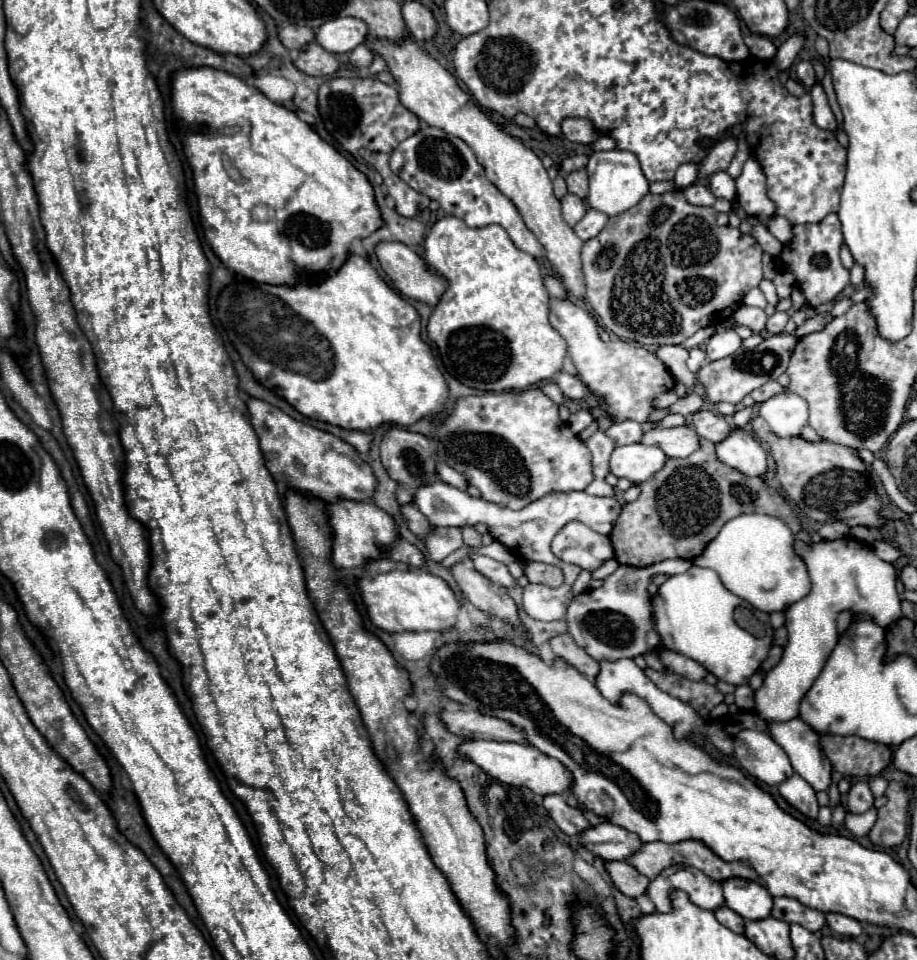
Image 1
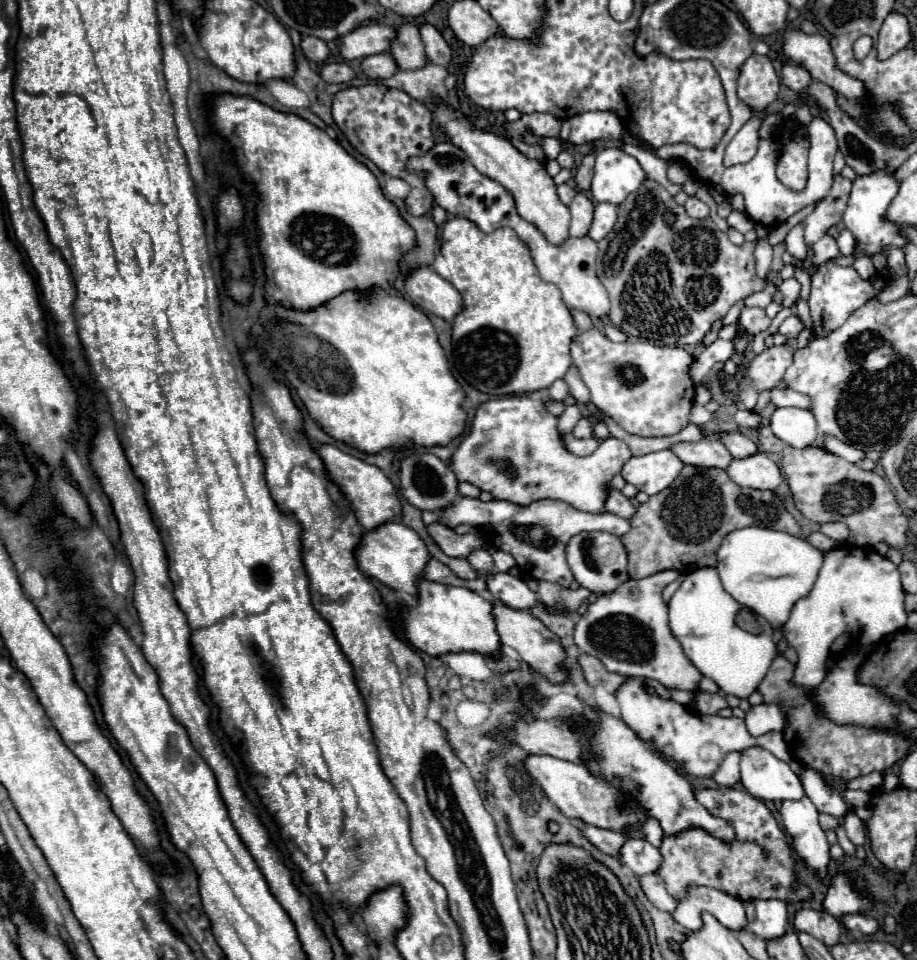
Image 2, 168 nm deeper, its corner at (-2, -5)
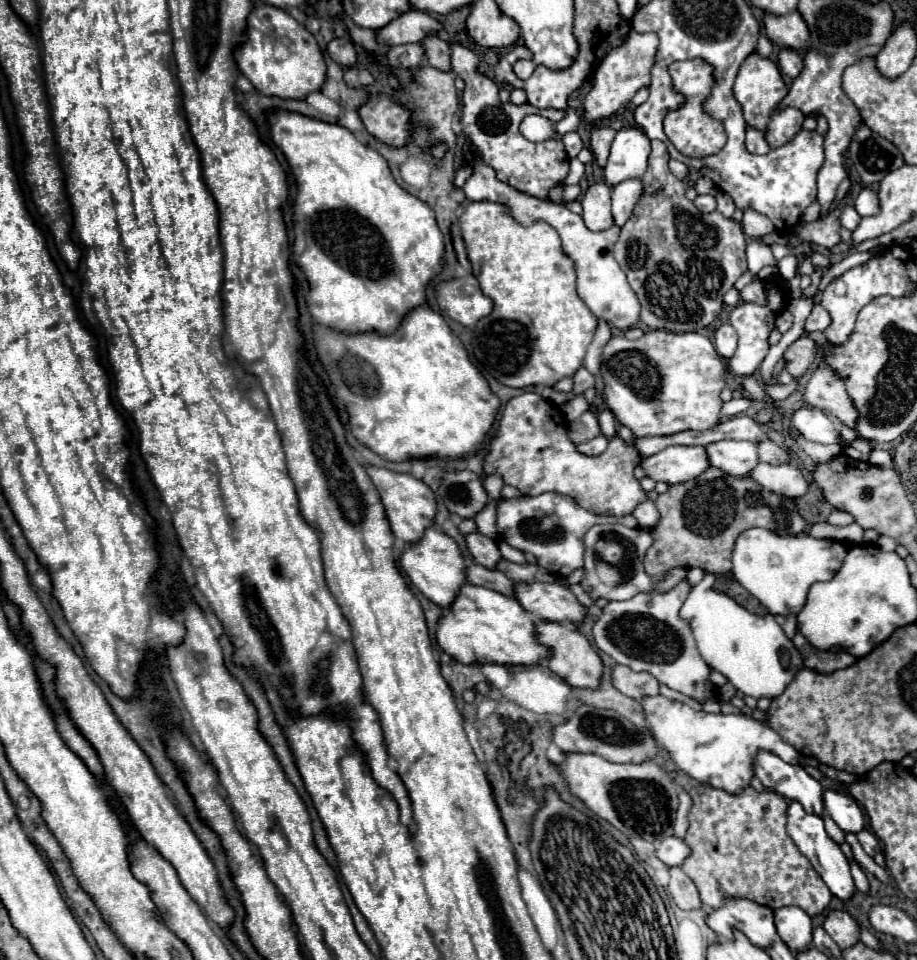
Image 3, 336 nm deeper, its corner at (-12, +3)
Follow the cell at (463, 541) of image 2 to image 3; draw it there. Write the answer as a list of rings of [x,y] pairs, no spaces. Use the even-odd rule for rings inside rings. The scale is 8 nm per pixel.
[[[478,532],[468,534],[466,544],[468,544],[470,554],[476,558],[476,562],[482,564],[484,568],[496,568],[498,560],[502,558],[496,540],[492,540],[492,538],[484,536],[484,534],[478,534]]]

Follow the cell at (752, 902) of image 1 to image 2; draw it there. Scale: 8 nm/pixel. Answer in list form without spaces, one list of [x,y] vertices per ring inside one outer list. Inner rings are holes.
[[[746,900],[746,928],[764,940],[778,938],[788,928],[788,910],[782,900]]]

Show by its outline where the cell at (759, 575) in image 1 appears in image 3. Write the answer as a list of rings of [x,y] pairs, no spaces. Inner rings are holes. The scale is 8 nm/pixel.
[[[766,528],[742,532],[734,546],[734,578],[768,608],[770,614],[798,614],[806,604],[806,594],[814,582],[832,580],[842,566],[848,546],[838,540],[816,540],[808,534],[778,536]]]

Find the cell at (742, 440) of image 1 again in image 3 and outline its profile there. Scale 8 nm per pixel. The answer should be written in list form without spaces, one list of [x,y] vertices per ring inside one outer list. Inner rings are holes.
[[[760,462],[752,470],[752,478],[762,484],[768,492],[790,496],[790,498],[802,498],[808,492],[808,482],[802,476],[802,472],[792,464],[766,464]]]

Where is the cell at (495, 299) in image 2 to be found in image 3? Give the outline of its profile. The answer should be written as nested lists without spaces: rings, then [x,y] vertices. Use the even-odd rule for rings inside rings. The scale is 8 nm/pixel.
[[[480,200],[468,202],[466,212],[460,216],[462,238],[472,270],[480,280],[482,292],[494,302],[492,314],[474,326],[474,356],[478,366],[504,386],[552,386],[564,376],[574,376],[574,372],[582,366],[586,348],[594,338],[598,318],[590,312],[590,308],[586,308],[576,292],[574,262],[562,252],[558,232],[542,220],[522,226],[508,212],[510,208],[506,208],[506,204]]]

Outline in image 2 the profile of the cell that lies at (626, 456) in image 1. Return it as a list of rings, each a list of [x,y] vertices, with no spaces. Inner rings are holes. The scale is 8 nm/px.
[[[660,450],[644,456],[632,456],[622,466],[620,474],[628,484],[634,484],[638,490],[652,496],[668,488],[680,474],[682,466],[684,464],[670,450]]]

